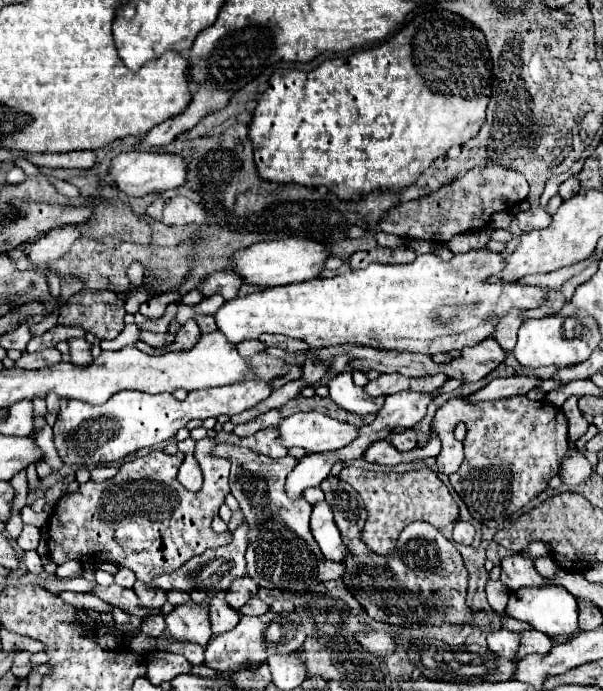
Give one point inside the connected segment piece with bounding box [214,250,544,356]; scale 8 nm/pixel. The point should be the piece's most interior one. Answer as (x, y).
(390, 306)

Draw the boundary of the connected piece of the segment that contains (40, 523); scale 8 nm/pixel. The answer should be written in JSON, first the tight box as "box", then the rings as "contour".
{"box":[21,506,48,529],"contour":[[[25,506],[21,511],[22,522],[41,529],[44,526],[44,522],[48,519],[47,515],[45,516],[44,513],[44,511],[38,513],[39,518],[37,519],[37,513],[34,512],[29,506]]]}

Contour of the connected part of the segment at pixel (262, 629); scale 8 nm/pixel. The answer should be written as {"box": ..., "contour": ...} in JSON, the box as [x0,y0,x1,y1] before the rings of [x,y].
{"box":[204,614,306,672],"contour":[[[274,614],[242,616],[234,630],[212,636],[212,640],[204,650],[206,656],[204,666],[216,672],[242,672],[262,664],[270,652],[278,652],[278,654],[296,652],[304,644],[304,638],[306,638],[304,628],[298,630],[298,626],[292,624],[286,616],[274,616]]]}

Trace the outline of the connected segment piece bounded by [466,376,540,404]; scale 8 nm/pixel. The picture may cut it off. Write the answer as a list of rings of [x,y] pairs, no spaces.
[[[508,376],[508,378],[494,378],[488,386],[480,388],[478,392],[466,396],[468,402],[488,402],[488,400],[500,400],[500,398],[512,398],[518,394],[526,394],[528,390],[536,388],[540,380],[528,378],[528,376]]]

